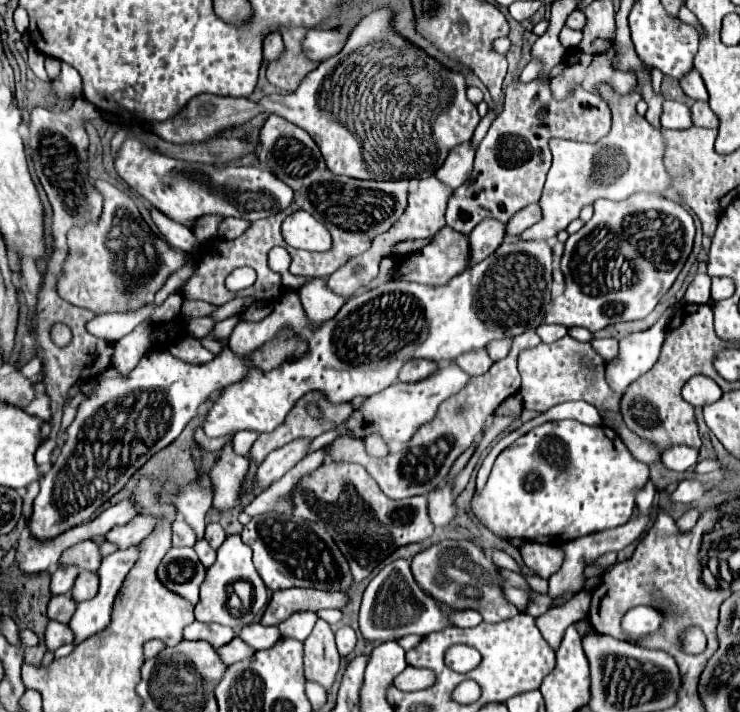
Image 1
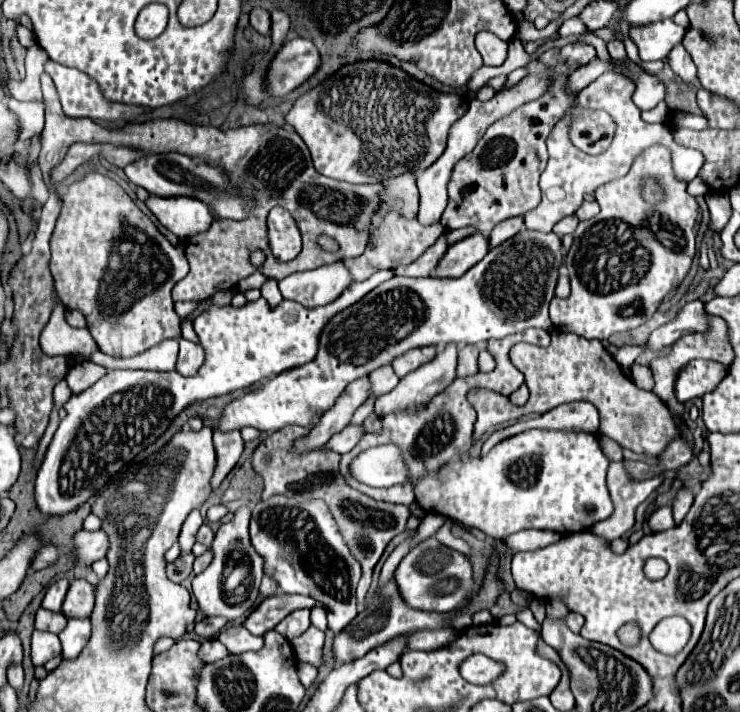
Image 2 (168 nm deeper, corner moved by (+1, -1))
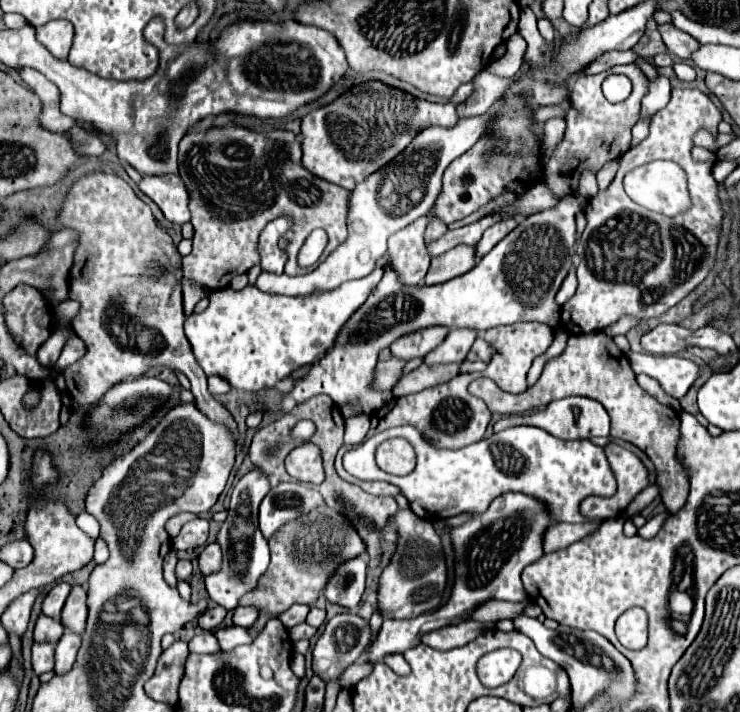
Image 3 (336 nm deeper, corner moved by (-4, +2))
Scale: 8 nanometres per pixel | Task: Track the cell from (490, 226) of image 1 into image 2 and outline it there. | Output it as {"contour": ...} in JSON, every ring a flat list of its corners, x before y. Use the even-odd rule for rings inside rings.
{"contour":[[474,233,448,247,448,251,440,259,434,275,436,277,462,277,486,253,488,253,488,239,480,233]]}

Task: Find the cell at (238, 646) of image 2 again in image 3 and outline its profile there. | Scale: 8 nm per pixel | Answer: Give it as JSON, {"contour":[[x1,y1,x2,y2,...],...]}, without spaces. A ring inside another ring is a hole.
{"contour":[[227,626,227,628,219,628,215,632,217,640,219,640,219,646,223,652,229,652,233,650,235,646,241,646,241,644,251,644,253,642,253,636,249,634,247,628,241,628,241,626]]}

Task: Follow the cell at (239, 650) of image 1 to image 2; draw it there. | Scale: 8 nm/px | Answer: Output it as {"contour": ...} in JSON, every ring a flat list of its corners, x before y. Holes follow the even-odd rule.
{"contour":[[206,639,200,649,198,649,198,657,204,661,204,663,212,663,212,661,218,661,222,657,228,655,228,649,218,641,218,639]]}

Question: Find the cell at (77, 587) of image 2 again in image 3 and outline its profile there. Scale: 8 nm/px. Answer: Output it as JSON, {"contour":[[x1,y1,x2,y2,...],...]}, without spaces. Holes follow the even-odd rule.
{"contour":[[73,586,63,614,61,614,61,622,65,628,81,634,85,630,85,622,87,622,87,614,89,614,89,606,87,606,87,590,83,586]]}

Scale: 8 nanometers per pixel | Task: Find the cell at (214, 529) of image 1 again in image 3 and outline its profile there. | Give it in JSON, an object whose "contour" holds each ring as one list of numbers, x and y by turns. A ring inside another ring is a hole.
{"contour":[[197,518,181,528,177,538,173,538,175,550,195,550,197,546,205,546,209,538,209,522,205,518]]}

